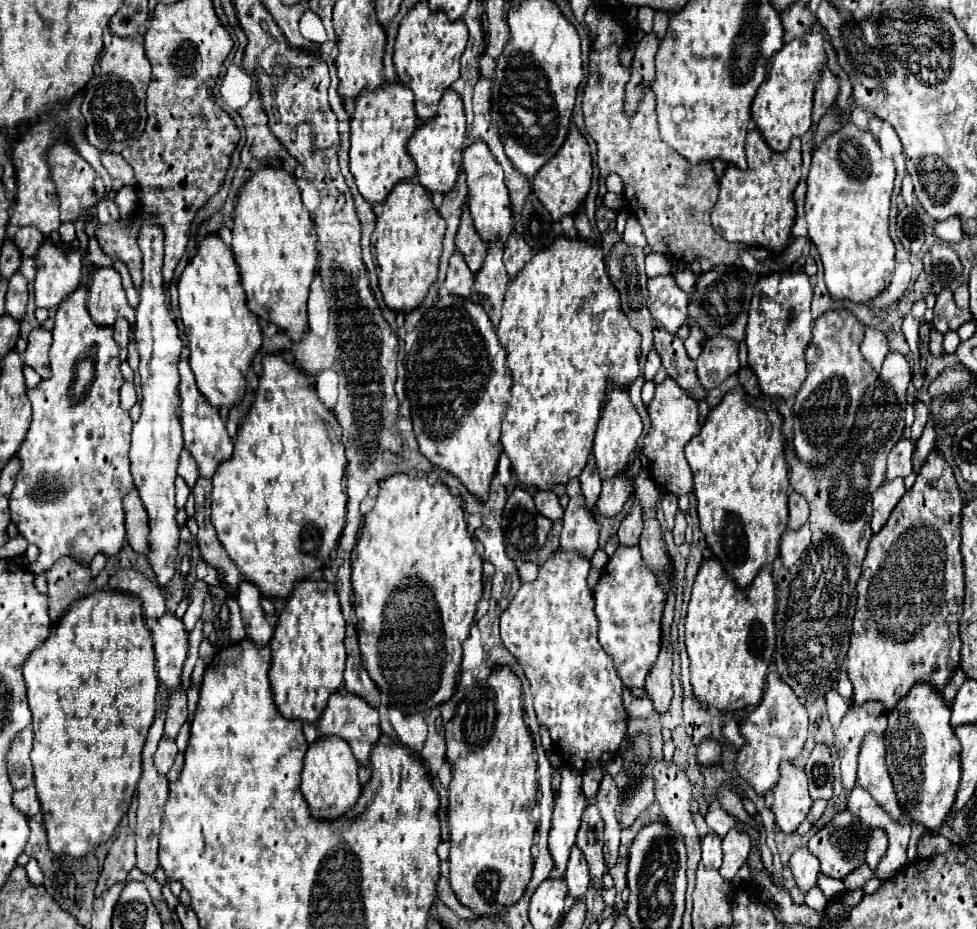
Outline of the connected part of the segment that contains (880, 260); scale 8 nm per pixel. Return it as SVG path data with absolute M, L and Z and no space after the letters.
M852 122L826 138L812 154L804 206L806 224L824 264L824 280L834 300L870 304L886 290L886 282L894 274L894 242L888 232L894 174L894 160L882 154L870 132L858 130Z

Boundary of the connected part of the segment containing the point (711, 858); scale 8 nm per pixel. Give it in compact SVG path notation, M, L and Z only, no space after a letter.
M710 830L700 844L702 844L702 864L718 870L722 866L722 838Z

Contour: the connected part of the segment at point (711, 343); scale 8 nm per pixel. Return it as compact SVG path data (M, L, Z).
M710 338L706 340L702 354L696 360L698 378L706 390L720 386L728 376L736 374L738 364L738 342L732 338Z

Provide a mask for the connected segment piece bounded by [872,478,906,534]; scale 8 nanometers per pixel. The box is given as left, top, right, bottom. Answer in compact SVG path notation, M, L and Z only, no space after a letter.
M902 478L886 480L874 492L874 514L872 514L872 532L874 534L878 534L878 530L884 526L884 522L888 520L890 512L900 502L904 492L906 492L906 488L904 488L904 480Z

